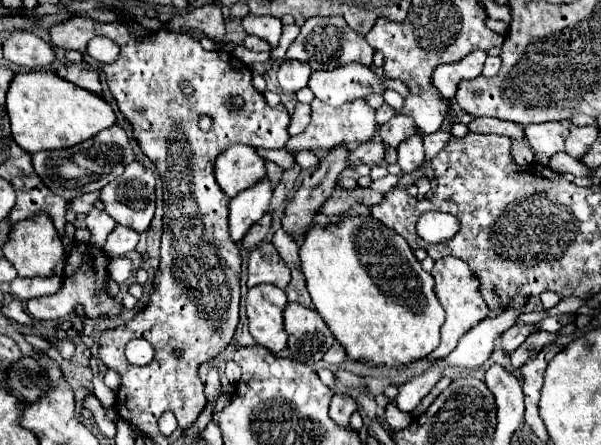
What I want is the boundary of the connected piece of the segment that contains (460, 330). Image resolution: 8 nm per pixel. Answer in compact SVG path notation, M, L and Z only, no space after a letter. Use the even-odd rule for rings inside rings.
M452 256L440 258L432 268L432 276L436 280L434 292L436 292L442 308L446 310L446 322L442 326L442 342L434 350L434 358L444 358L456 348L458 340L470 328L474 328L474 324L482 322L482 318L486 318L490 314L490 310L488 310L488 306L486 306L486 302L484 302L484 298L480 294L480 280L470 272L470 266L464 260L452 258Z

